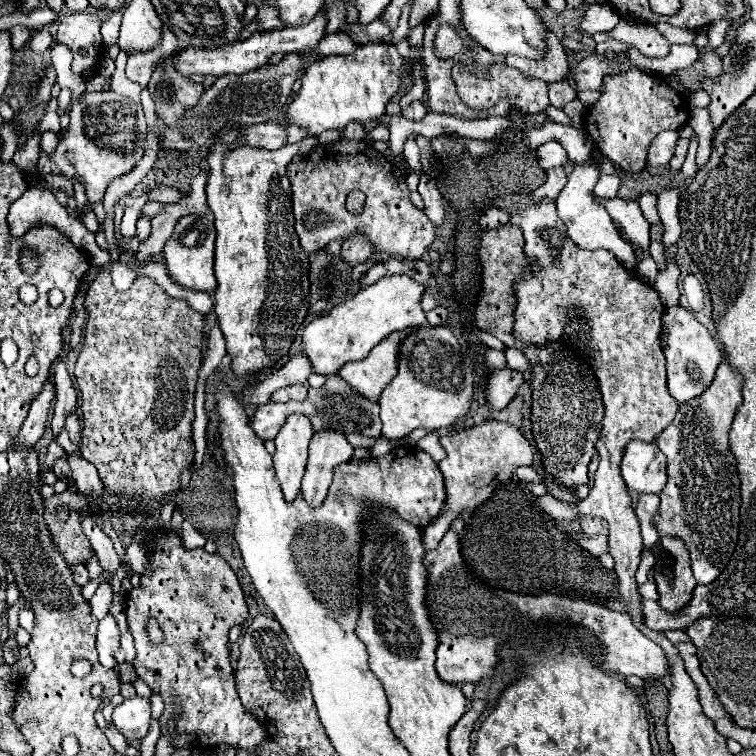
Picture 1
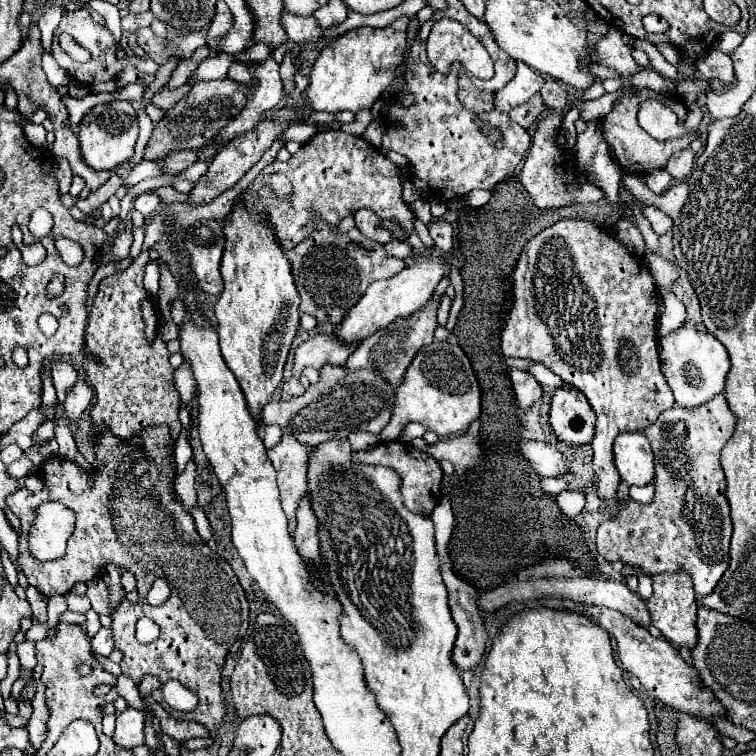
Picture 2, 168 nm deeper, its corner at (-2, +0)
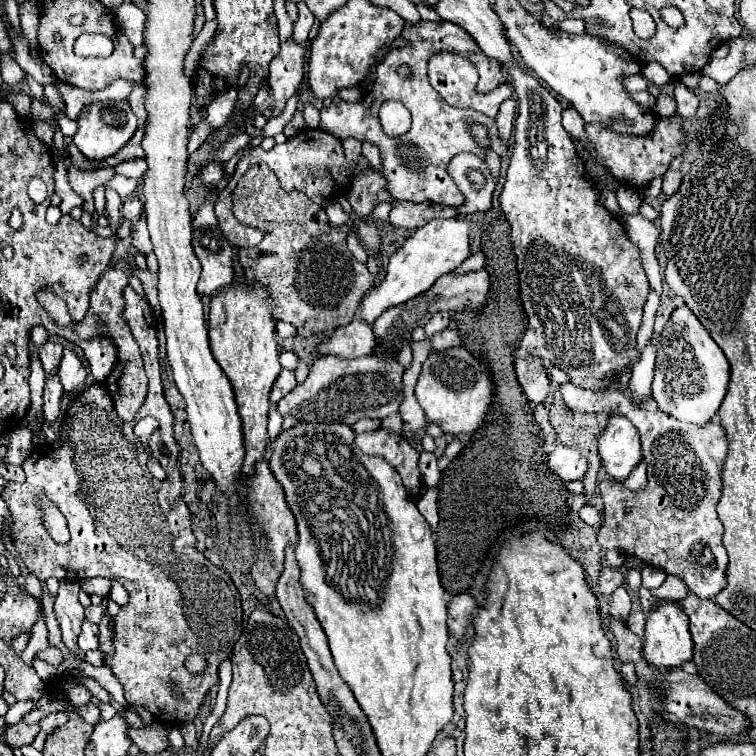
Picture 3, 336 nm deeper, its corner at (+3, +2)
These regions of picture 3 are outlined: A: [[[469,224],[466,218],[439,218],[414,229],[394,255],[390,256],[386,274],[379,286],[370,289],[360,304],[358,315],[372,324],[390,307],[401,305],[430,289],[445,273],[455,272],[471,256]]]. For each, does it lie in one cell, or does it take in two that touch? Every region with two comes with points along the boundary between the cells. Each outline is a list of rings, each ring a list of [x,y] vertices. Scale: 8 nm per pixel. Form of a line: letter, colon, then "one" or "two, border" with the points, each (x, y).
A: one

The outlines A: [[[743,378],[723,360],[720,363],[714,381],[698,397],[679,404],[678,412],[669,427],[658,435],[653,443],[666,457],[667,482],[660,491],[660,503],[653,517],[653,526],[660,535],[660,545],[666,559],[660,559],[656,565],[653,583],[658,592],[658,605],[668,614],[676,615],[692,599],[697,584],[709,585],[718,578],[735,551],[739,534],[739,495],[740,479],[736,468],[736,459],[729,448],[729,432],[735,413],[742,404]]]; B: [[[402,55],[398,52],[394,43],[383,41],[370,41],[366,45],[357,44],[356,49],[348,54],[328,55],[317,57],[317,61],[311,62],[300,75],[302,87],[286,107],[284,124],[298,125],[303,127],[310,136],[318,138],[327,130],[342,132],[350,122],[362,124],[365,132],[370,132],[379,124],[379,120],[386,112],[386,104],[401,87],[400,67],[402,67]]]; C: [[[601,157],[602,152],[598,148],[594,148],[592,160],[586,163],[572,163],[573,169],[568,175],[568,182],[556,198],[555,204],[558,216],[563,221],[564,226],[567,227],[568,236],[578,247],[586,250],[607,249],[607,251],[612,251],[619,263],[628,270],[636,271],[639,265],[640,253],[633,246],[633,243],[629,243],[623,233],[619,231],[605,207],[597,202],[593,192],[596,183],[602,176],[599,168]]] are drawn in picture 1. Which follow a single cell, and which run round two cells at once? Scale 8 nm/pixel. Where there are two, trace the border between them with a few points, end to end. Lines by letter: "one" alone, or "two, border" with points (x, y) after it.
A: two, border (660, 537), (664, 535), (675, 536), (685, 546), (688, 552), (691, 571), (697, 583)
B: one
C: one

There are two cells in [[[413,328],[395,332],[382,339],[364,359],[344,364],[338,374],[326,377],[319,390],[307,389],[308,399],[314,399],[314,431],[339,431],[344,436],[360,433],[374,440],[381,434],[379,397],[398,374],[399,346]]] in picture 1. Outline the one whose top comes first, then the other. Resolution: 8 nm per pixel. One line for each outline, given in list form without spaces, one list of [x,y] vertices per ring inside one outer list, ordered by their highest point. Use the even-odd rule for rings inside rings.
[[[413,328],[395,332],[382,339],[364,359],[344,364],[338,371],[360,395],[379,402],[380,394],[398,374],[399,346]]]
[[[339,374],[326,377],[326,383],[319,390],[315,388],[307,389],[308,399],[314,399],[314,431],[331,430],[339,431],[344,436],[349,433],[360,433],[374,440],[381,434],[381,419],[379,416],[379,402],[357,393],[345,379],[340,378]]]

